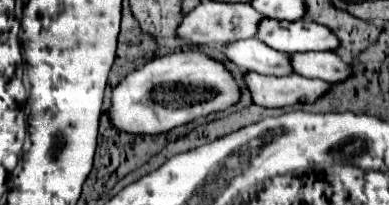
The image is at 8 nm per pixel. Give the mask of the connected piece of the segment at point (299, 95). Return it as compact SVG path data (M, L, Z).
M247 73L245 79L255 105L269 109L295 105L299 101L313 103L331 89L331 85L321 79L307 79L301 75L287 75L285 79L277 79L277 77Z

